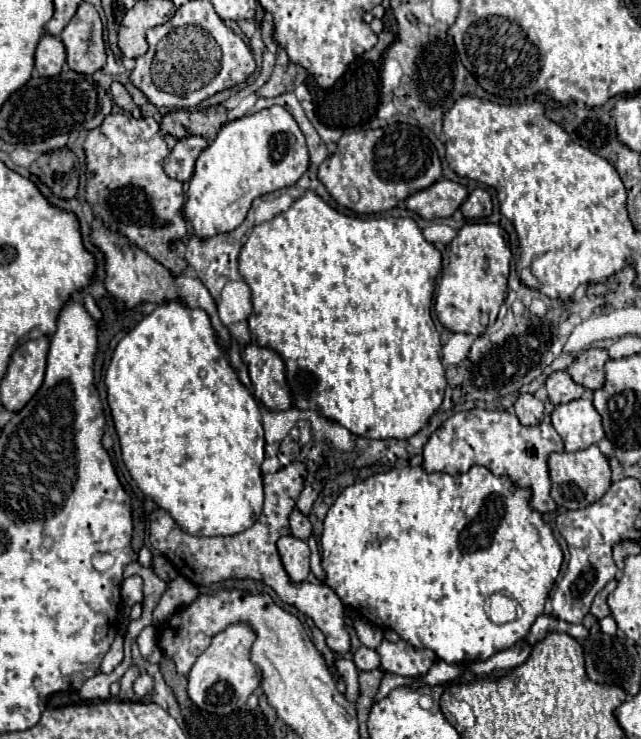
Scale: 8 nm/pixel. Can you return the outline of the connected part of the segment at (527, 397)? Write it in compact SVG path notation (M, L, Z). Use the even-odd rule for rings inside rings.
M521 394L515 402L515 412L523 426L537 426L543 420L543 402L533 394Z

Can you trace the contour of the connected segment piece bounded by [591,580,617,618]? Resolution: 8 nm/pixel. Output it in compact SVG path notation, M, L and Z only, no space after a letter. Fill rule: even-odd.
M611 580L597 596L595 596L595 600L593 600L593 604L591 604L591 614L595 616L595 618L605 618L605 616L611 616L611 612L609 612L609 606L605 604L605 600L607 600L607 596L609 596L609 592L613 592L613 588L617 586L617 580Z

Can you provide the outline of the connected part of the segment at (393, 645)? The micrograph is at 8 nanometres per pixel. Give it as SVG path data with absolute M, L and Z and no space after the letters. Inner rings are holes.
M383 640L377 652L381 656L381 668L401 676L427 674L427 670L437 658L433 650L417 650L409 646L405 640L399 640L399 642Z

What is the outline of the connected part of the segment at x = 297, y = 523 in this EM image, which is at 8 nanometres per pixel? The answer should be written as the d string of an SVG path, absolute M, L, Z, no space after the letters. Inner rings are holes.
M293 510L293 512L291 512L289 522L291 522L291 534L293 534L295 538L307 540L307 538L311 536L311 522L309 522L307 516L301 514L299 510Z

